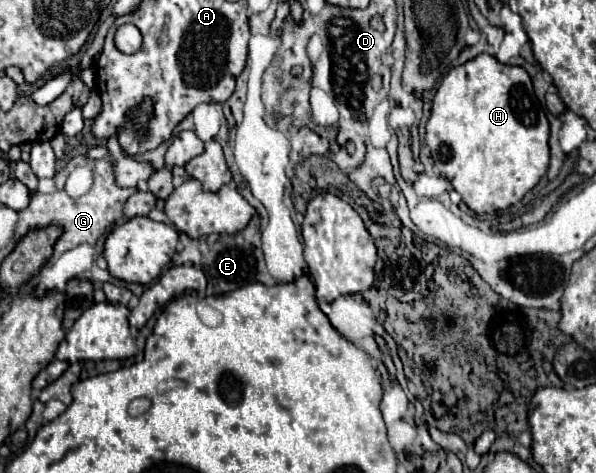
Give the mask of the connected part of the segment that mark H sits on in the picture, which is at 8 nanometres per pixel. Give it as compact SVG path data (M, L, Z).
M488 53L450 69L432 101L432 113L426 123L426 143L440 173L462 195L464 203L478 215L510 207L530 191L548 171L548 119L544 107L538 103L532 81L522 67L504 65Z

